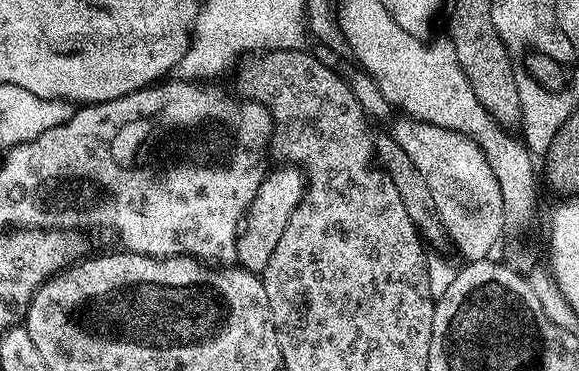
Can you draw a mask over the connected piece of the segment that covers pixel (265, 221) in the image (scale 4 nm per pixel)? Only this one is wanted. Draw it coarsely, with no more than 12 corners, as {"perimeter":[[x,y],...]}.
{"perimeter":[[280,165],[261,183],[234,248],[244,270],[264,272],[306,180]]}

